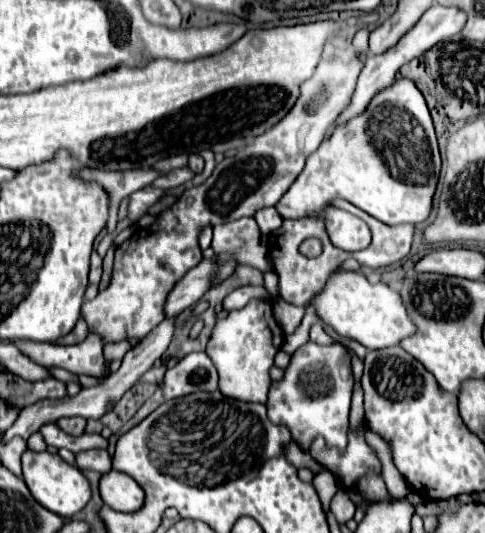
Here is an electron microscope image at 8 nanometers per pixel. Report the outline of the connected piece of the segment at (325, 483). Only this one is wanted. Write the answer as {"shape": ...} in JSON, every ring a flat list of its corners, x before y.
{"shape":[[319,470,319,472,315,474,315,478,313,478,313,486,315,486,315,490,317,490,319,498,321,498,323,508,329,506,331,498,333,498,335,492,341,488,341,486,339,486,339,480,335,480,335,476,333,476,329,470]]}

